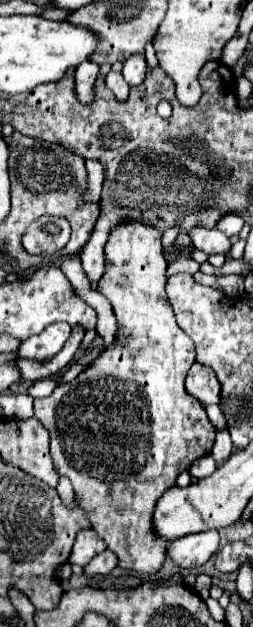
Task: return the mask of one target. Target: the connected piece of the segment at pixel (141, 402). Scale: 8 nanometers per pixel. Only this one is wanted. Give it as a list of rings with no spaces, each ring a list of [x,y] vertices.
[[[139,222],[117,226],[105,244],[105,274],[97,284],[117,316],[117,342],[103,350],[95,362],[73,382],[59,384],[47,398],[35,398],[35,418],[51,434],[51,458],[59,474],[73,482],[81,506],[89,512],[95,532],[111,548],[121,568],[135,572],[157,572],[165,560],[167,542],[153,532],[151,512],[157,498],[171,486],[183,470],[207,454],[215,442],[215,426],[207,418],[205,406],[185,392],[185,372],[195,362],[195,346],[175,322],[167,300],[167,266],[161,248],[161,230]]]

